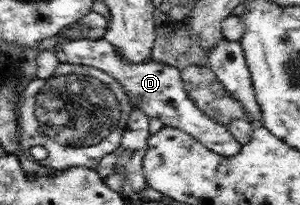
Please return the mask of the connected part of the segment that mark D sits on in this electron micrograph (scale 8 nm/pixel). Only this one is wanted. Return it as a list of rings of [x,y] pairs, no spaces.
[[[63,38],[55,47],[54,52],[60,62],[93,66],[112,75],[124,87],[128,97],[134,99],[134,105],[141,109],[149,119],[159,119],[167,127],[178,127],[181,131],[198,139],[207,149],[231,157],[237,155],[242,145],[228,130],[228,127],[213,121],[201,111],[187,95],[182,72],[176,67],[153,60],[151,57],[143,63],[129,63],[119,50],[103,39],[72,39]]]

